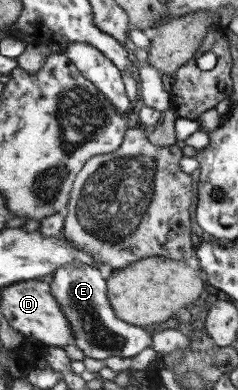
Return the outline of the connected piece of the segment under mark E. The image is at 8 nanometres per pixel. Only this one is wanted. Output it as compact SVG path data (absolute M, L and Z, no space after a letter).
M65 265L63 269L60 269L51 277L53 281L50 283L50 290L53 298L57 300L59 308L63 308L63 311L69 316L68 324L74 337L74 345L79 347L85 356L100 360L113 357L113 355L117 355L117 357L133 357L141 353L146 347L152 348L152 335L154 333L151 332L150 327L158 326L161 323L139 327L117 318L107 297L106 280L101 277L99 269L95 269L91 265L77 265L77 267L75 265Z

